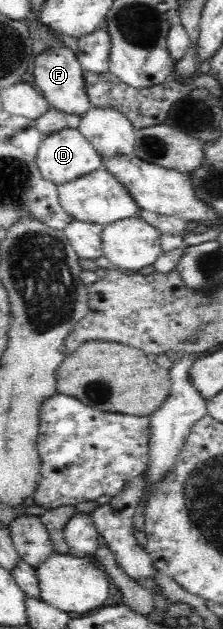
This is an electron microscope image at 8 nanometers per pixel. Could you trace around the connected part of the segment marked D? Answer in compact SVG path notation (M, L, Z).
M65 128L48 136L43 136L33 157L42 176L55 185L73 181L75 178L102 168L100 154L78 128Z

